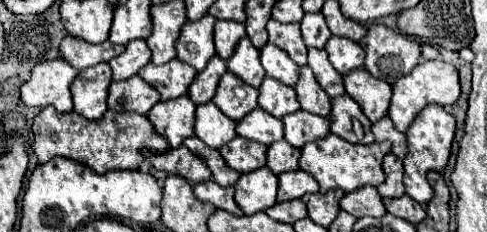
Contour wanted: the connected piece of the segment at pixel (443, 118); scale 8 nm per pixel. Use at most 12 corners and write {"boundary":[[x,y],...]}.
{"boundary":[[428,105],[414,119],[404,159],[406,193],[426,205],[428,171],[442,171],[454,117]]}

